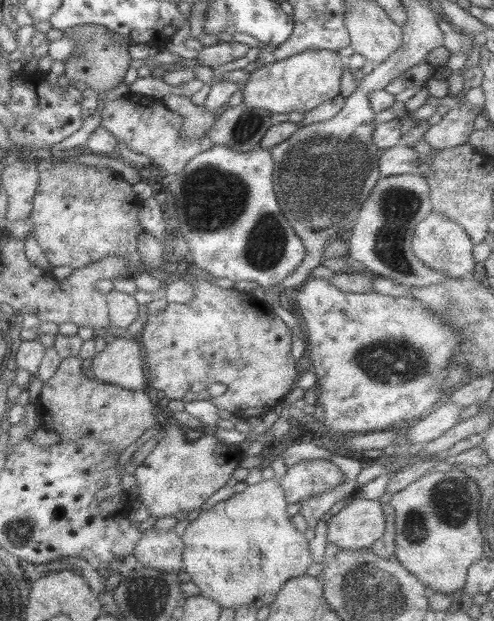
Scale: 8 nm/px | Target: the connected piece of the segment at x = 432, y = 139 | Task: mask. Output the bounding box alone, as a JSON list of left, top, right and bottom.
[422,101,475,149]

